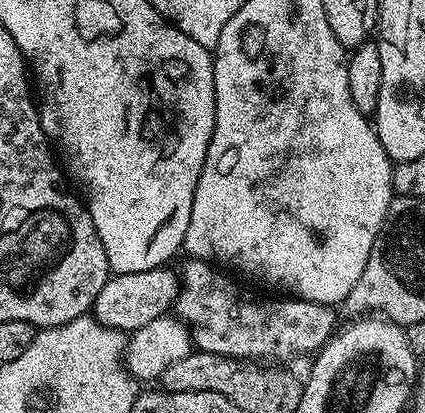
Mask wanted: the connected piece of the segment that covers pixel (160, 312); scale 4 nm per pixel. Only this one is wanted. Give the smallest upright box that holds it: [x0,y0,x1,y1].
[92,267,179,335]

